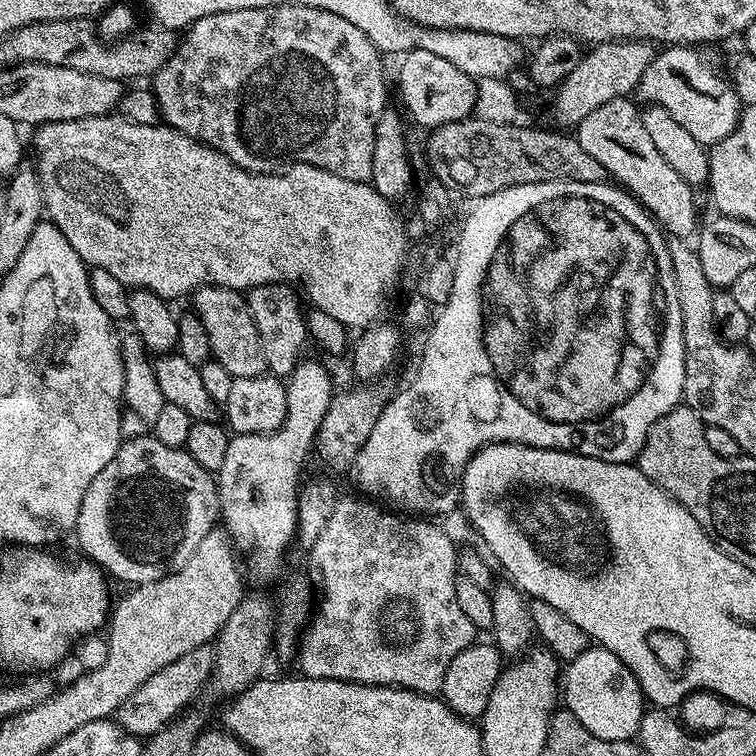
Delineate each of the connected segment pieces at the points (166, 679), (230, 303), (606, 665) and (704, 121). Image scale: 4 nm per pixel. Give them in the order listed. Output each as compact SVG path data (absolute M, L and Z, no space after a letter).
M208 646L190 650L190 654L182 654L178 662L170 662L170 666L158 670L154 678L146 678L146 682L122 702L114 717L116 723L137 738L151 738L167 728L203 688L205 691L212 674L212 654L213 649Z
M208 285L198 288L194 293L196 308L194 314L206 326L206 334L210 338L211 359L216 360L234 378L254 378L266 372L262 346L258 338L258 330L254 326L254 318L248 309L247 299L237 289Z
M589 646L585 652L578 654L578 658L567 661L566 667L562 672L562 704L567 711L574 714L574 718L578 718L578 722L582 722L582 726L586 726L586 730L590 730L590 734L594 734L594 738L602 738L603 740L632 740L639 733L640 723L646 711L646 701L644 691L638 686L638 682L634 678L634 674L630 674L630 670L624 663L620 661L614 654L610 654L610 650L599 646Z
M668 46L657 51L650 66L646 66L646 74L642 74L638 96L645 100L645 105L662 106L662 110L667 110L670 118L675 118L698 143L711 146L731 134L740 120L742 105L731 83L725 77L723 80L696 52L699 51L692 46Z

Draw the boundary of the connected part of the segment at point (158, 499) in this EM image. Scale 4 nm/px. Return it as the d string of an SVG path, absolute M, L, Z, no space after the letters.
M145 434L125 439L114 454L114 458L110 458L110 462L106 462L102 474L98 474L94 478L94 482L90 482L90 490L86 490L86 498L82 498L82 506L78 510L78 522L74 529L74 537L76 536L81 550L85 552L81 553L91 563L99 564L113 581L125 580L128 586L135 586L154 582L158 578L166 578L170 573L178 571L188 561L190 554L194 554L194 550L198 550L198 542L202 542L202 538L206 538L206 534L210 534L210 530L217 527L219 515L220 494L213 473L207 472L202 466L198 466L198 462L194 462L192 455L184 448L162 446L162 442L158 442L155 436Z

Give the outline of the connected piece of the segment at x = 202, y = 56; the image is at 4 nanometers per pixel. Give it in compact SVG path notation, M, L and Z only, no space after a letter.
M277 2L269 8L230 10L198 18L193 24L188 25L183 35L179 37L174 54L156 71L156 75L151 77L150 87L160 107L160 119L163 123L198 142L209 144L214 150L226 154L230 162L245 168L247 172L272 174L288 165L309 164L322 170L330 170L330 174L338 174L338 178L368 182L371 181L374 166L374 138L378 118L389 103L388 88L384 85L384 64L380 60L383 60L381 52L370 42L365 32L354 26L354 22L346 22L346 18L338 18L338 14L330 10L302 6L299 2L292 4Z

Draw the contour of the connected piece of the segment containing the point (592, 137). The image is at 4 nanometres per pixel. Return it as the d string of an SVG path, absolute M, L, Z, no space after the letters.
M621 98L598 106L591 114L586 114L575 129L574 135L580 141L582 150L602 162L605 173L620 188L627 190L640 201L644 211L660 225L668 236L688 238L697 231L696 196L693 185L686 183L682 174L658 154L646 126L642 126L642 112L631 104L631 99Z

